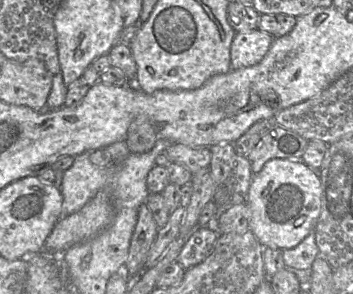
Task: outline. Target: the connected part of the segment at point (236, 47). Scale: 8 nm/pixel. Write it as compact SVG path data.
M258 29L236 33L230 48L231 69L237 70L258 64L268 52L274 37Z

